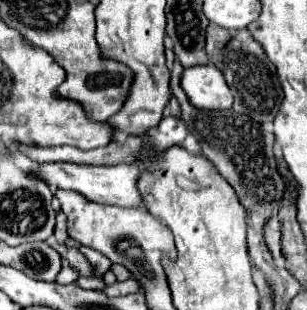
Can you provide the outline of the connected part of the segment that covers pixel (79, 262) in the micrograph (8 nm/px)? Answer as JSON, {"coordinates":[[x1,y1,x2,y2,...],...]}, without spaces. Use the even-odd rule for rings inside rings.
{"coordinates":[[56,245,56,251,60,253,62,261,66,265,70,265,72,269,78,269,80,275,92,275,92,267,88,265,88,261,82,257,82,253,78,249,70,249,64,245]]}

